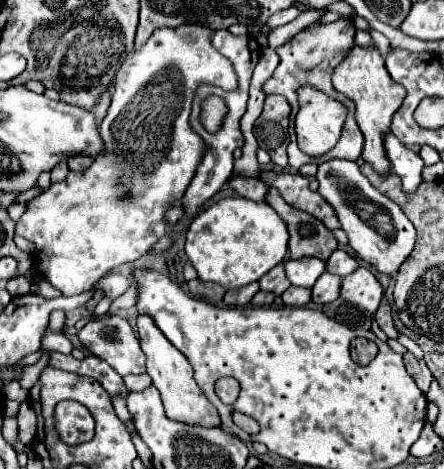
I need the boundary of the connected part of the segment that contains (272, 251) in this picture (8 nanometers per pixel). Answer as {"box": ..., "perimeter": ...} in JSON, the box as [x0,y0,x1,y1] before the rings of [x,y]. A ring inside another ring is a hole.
{"box":[185,196,287,306],"perimeter":[[[231,196],[215,202],[191,222],[185,252],[203,282],[217,282],[229,290],[223,298],[227,306],[245,306],[259,292],[259,284],[251,282],[257,282],[287,256],[287,242],[287,226],[267,202]]]}

